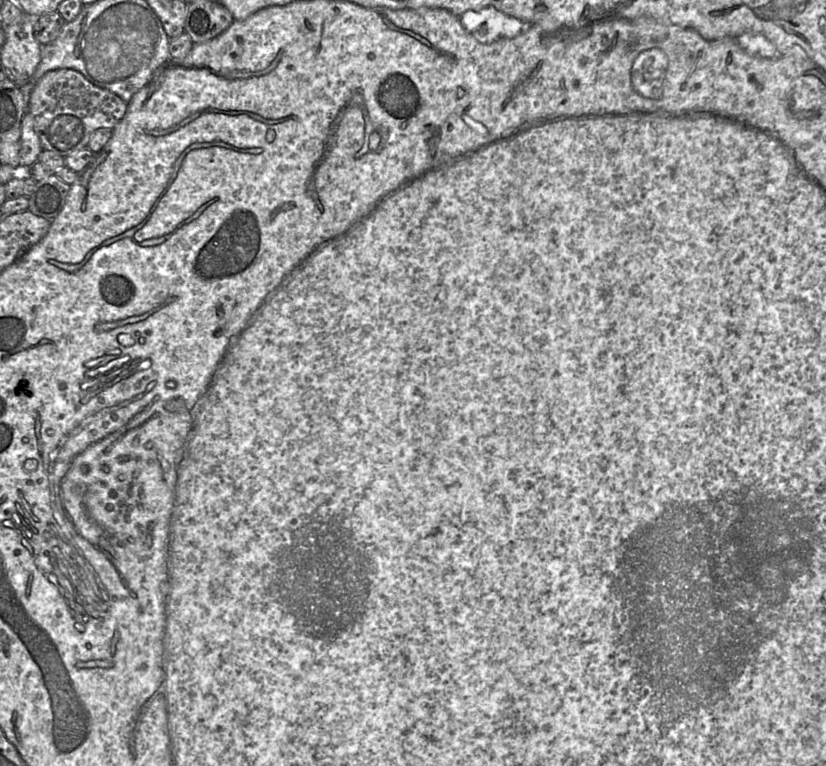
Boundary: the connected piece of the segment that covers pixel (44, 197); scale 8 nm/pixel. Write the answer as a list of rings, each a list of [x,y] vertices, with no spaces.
[[[54,173],[38,181],[29,198],[28,210],[33,214],[52,221],[62,210],[71,185]]]

